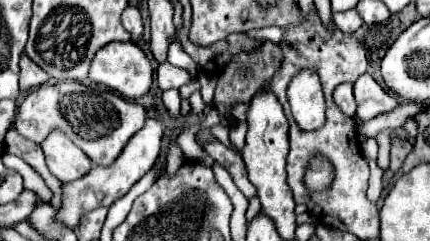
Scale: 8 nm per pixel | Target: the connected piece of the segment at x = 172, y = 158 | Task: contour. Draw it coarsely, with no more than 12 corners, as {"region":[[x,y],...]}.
{"region":[[175,137],[169,139],[167,147],[167,171],[173,175],[183,163]]}

